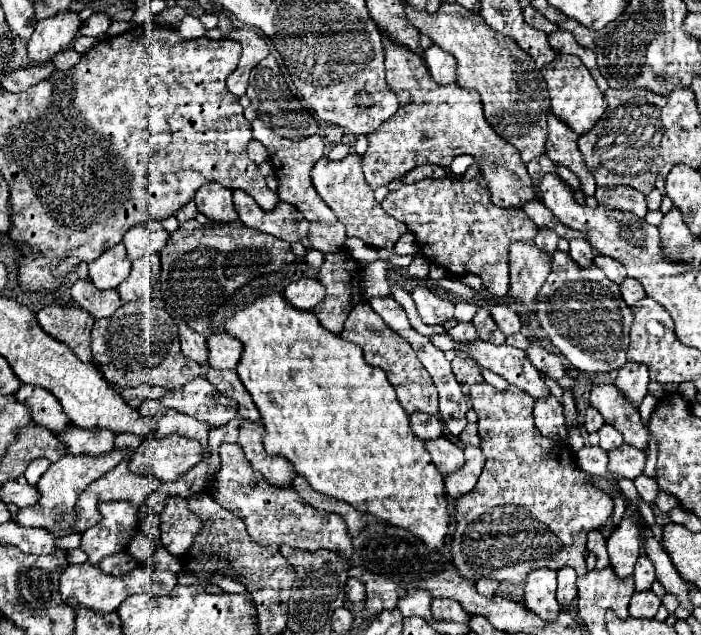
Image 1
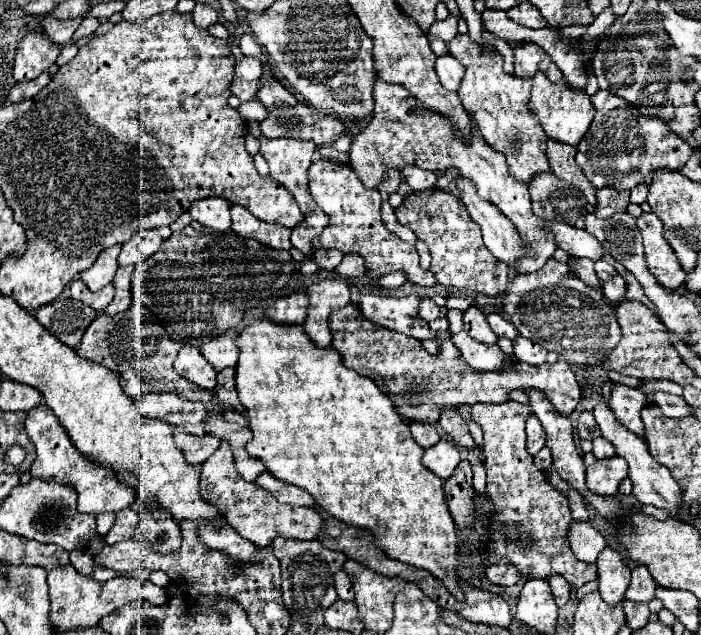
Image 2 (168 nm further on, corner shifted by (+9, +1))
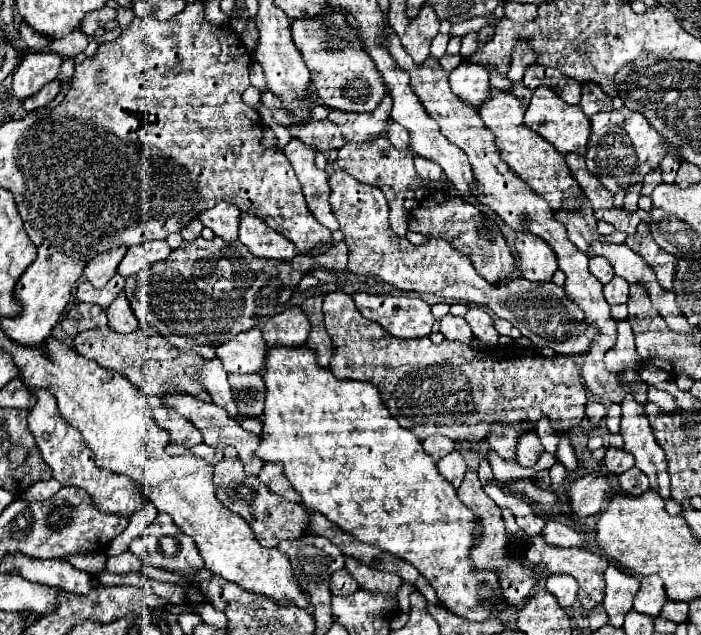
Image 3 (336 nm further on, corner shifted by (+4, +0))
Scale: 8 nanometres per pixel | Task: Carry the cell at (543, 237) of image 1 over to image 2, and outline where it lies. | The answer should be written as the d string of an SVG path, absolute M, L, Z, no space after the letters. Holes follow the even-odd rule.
M377 79L373 87L373 97L373 119L361 133L353 137L353 145L349 151L351 167L365 187L377 189L383 183L383 177L389 169L403 169L407 165L417 165L429 171L445 171L447 167L457 167L459 173L475 185L477 195L493 203L519 229L521 239L527 245L527 253L525 257L521 257L521 265L517 267L519 273L533 273L541 269L541 265L549 257L553 257L557 245L553 237L549 237L549 233L541 229L541 219L533 215L527 185L511 177L507 157L485 143L475 121L471 121L469 141L465 143L453 119L431 109L425 109L405 87Z

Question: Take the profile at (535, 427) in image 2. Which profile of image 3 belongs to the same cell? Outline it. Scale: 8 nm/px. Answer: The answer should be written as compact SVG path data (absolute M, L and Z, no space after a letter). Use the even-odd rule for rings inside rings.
M522 432L518 436L518 446L516 446L516 462L520 466L534 466L544 452L540 438L534 432Z

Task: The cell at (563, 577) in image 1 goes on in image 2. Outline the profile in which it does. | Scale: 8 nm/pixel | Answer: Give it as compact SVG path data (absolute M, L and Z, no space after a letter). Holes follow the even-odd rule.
M551 575L549 585L551 585L551 591L553 591L557 607L563 607L571 597L571 585L561 575Z

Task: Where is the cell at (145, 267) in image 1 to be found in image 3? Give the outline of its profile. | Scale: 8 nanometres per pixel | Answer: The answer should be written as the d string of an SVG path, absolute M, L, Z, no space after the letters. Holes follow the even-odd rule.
M118 294L118 298L110 304L110 308L106 310L108 312L108 326L114 330L114 332L120 332L120 334L132 334L138 330L140 322L134 314L134 310L130 308L130 304L126 302L126 296Z

